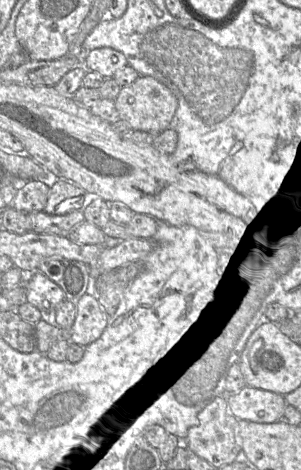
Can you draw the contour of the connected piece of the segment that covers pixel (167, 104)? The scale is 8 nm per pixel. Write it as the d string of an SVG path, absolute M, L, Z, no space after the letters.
M139 76L131 85L121 88L114 100L119 119L124 120L133 130L144 131L159 135L168 128L173 127L178 102L174 94L162 83L150 76Z

